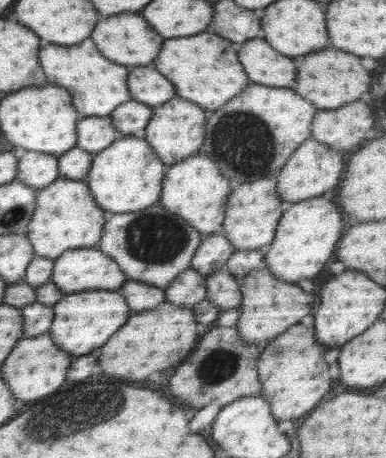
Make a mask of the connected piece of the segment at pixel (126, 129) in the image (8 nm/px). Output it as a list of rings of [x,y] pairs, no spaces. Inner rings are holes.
[[[135,100],[118,105],[109,115],[115,129],[123,136],[141,135],[154,115],[154,108]]]

